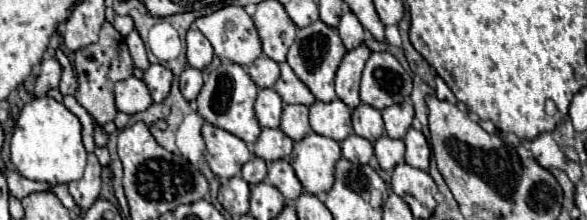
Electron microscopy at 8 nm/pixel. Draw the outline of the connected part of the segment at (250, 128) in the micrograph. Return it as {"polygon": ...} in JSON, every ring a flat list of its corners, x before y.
{"polygon":[[222,64,208,74,208,80,204,82,204,86,196,98,196,112,216,128,226,130,244,142,256,142,256,138,260,134,260,124,254,114,256,94,258,94,258,86,254,86,254,82,250,82,250,76,246,74,246,70,242,66]]}

